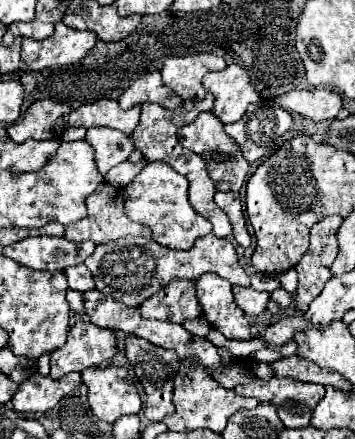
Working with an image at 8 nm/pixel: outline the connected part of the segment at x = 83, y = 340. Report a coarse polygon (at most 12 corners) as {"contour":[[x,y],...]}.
{"contour":[[78,321],[50,355],[50,377],[106,365],[114,331]]}

